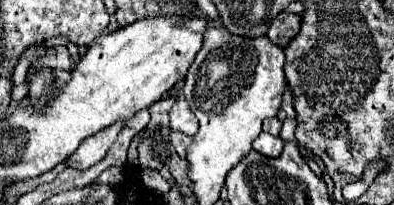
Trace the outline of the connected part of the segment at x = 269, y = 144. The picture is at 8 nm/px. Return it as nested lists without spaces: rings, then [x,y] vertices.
[[[261,132],[257,140],[253,140],[253,150],[267,156],[267,158],[279,158],[283,152],[283,142],[279,136],[271,136]]]

